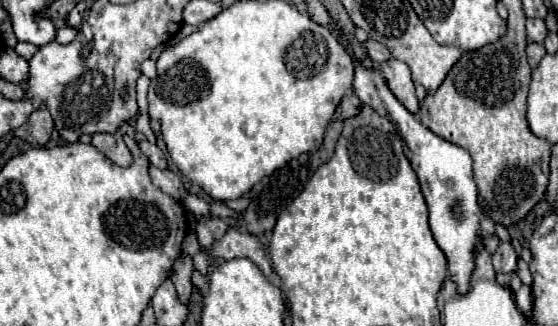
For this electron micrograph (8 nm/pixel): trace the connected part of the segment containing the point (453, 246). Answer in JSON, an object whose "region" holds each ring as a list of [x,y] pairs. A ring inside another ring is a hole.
{"region":[[[353,60],[355,64],[355,82],[353,82],[353,92],[369,104],[379,116],[387,118],[391,124],[395,124],[401,132],[401,138],[405,140],[405,152],[409,154],[409,162],[419,178],[421,192],[425,196],[425,202],[429,206],[429,226],[435,236],[435,242],[443,250],[449,262],[449,274],[451,280],[457,282],[457,290],[463,292],[467,288],[467,280],[475,268],[475,256],[483,248],[481,244],[481,230],[479,230],[479,220],[481,220],[481,208],[477,204],[477,186],[473,180],[473,170],[471,170],[471,156],[467,150],[463,150],[457,144],[451,144],[437,134],[433,134],[429,128],[425,128],[415,114],[411,114],[389,90],[387,82],[375,68],[363,68],[359,60]]]}

